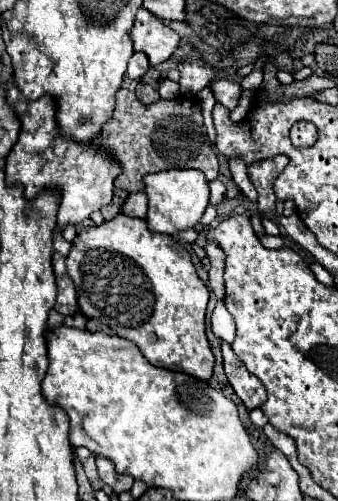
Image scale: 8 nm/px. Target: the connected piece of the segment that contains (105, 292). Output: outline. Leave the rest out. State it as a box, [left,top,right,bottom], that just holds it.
[65,214,215,380]

